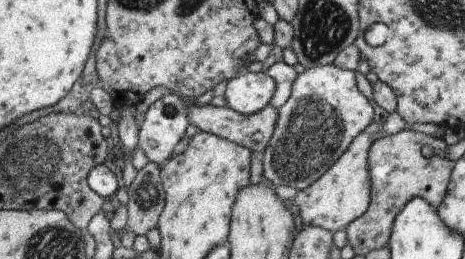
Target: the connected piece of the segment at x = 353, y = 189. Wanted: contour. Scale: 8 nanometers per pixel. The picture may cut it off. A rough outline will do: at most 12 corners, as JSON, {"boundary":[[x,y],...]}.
{"boundary":[[368,124],[295,198],[303,222],[345,229],[371,199]]}

